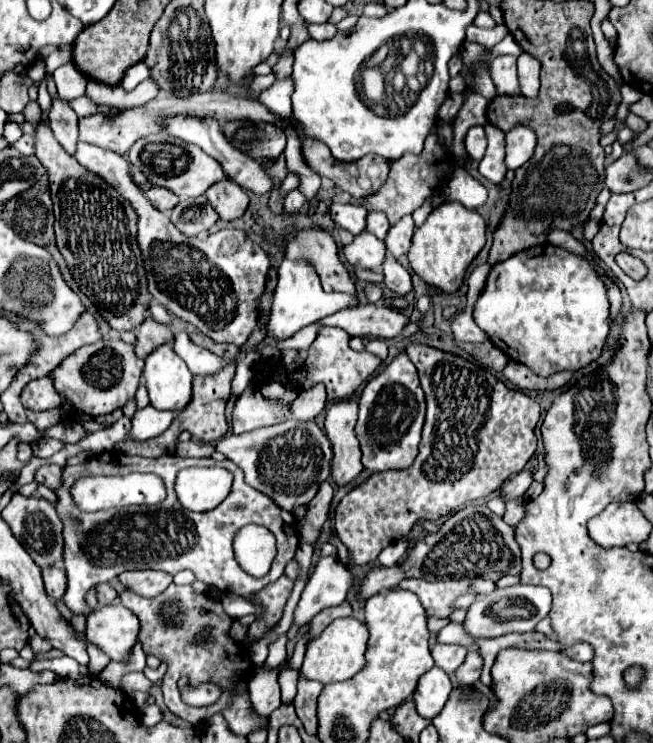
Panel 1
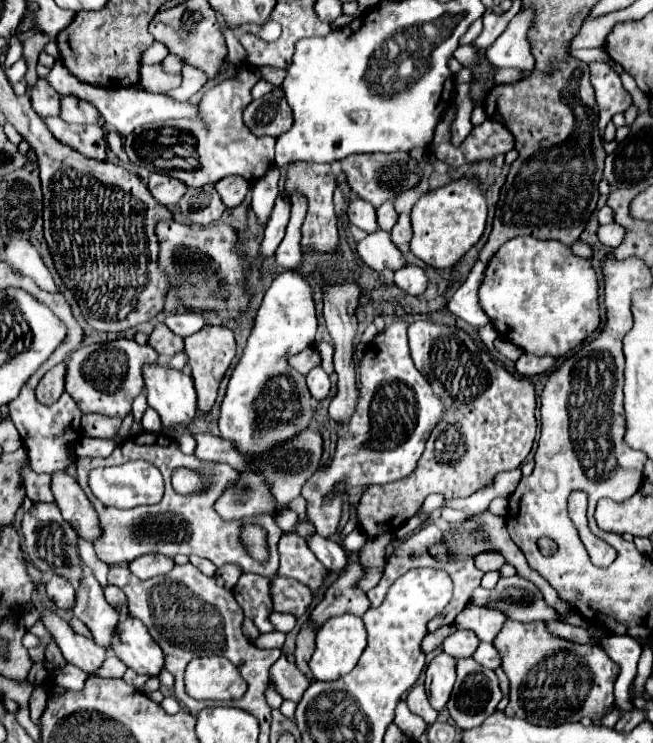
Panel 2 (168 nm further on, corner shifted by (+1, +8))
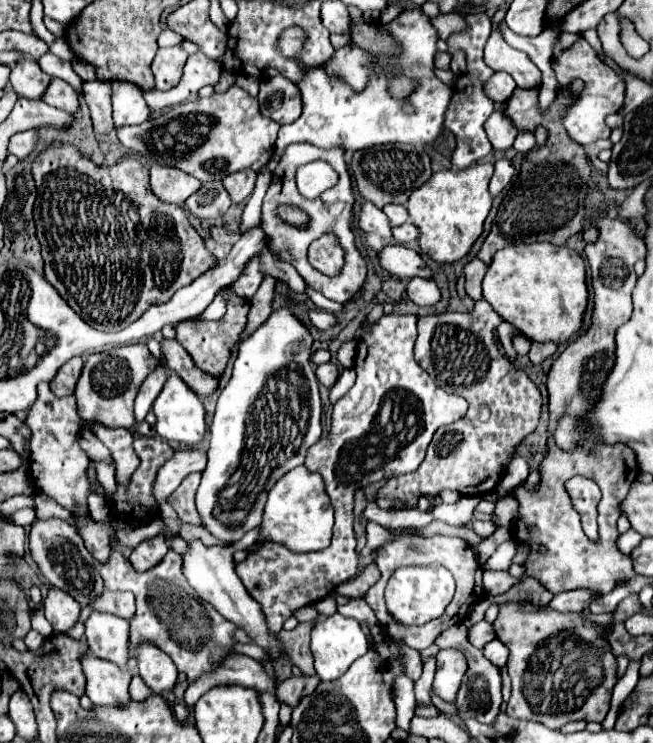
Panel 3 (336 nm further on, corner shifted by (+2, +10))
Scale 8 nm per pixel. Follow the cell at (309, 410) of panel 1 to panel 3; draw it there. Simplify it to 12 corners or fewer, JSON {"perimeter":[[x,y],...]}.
{"perimeter":[[319,365],[315,369],[317,381],[333,387],[337,381],[337,365]]}

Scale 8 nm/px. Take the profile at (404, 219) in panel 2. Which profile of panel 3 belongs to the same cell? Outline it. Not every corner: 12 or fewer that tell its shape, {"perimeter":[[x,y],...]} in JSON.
{"perimeter":[[411,221],[393,227],[393,239],[401,245],[419,237]]}

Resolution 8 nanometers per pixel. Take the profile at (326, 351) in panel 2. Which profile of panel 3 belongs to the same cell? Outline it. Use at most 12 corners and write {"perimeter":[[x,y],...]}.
{"perimeter":[[345,341],[337,351],[337,363],[345,369],[353,365],[357,343]]}

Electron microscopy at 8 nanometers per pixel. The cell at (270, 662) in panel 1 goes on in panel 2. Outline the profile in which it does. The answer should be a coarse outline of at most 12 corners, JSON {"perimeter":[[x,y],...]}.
{"perimeter":[[274,613],[276,629],[294,629],[298,619],[292,613]]}

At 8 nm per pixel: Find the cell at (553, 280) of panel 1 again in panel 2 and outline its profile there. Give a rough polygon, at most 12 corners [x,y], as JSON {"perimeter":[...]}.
{"perimeter":[[514,237],[480,305],[526,353],[562,357],[600,325],[590,259]]}

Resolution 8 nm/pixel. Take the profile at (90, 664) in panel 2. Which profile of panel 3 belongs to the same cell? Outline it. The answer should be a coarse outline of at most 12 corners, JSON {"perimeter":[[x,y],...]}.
{"perimeter":[[81,655],[87,697],[95,705],[129,699],[131,671]]}

